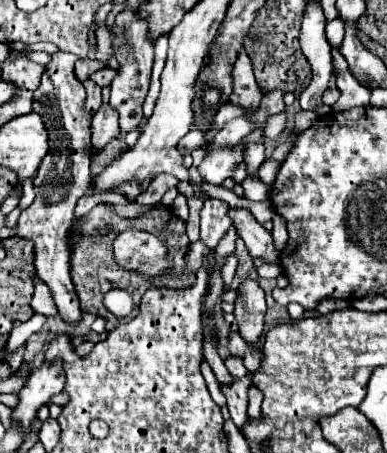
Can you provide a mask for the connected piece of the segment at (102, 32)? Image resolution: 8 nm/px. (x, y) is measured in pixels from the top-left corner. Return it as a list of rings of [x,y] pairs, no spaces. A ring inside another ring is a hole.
[[[105,25],[105,27],[99,27],[99,29],[95,31],[95,35],[97,35],[97,45],[99,45],[97,59],[103,61],[103,63],[107,63],[107,57],[113,53],[113,49],[111,49],[111,39],[109,39],[109,27],[107,27],[107,25]]]

